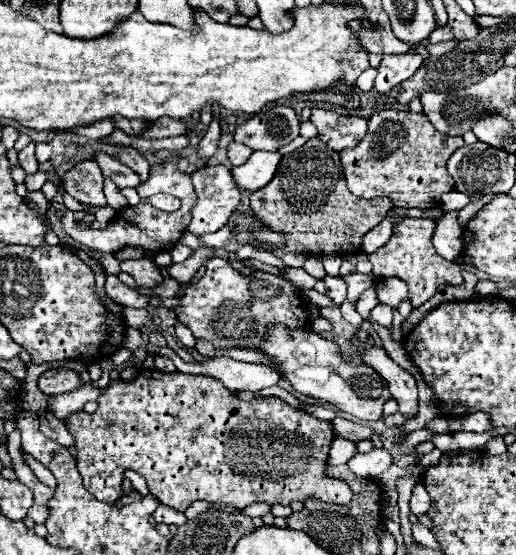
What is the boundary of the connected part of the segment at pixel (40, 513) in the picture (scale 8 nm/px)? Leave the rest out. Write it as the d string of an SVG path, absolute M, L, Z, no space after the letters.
M33 505L27 513L35 523L45 523L49 519L49 507L47 505Z

